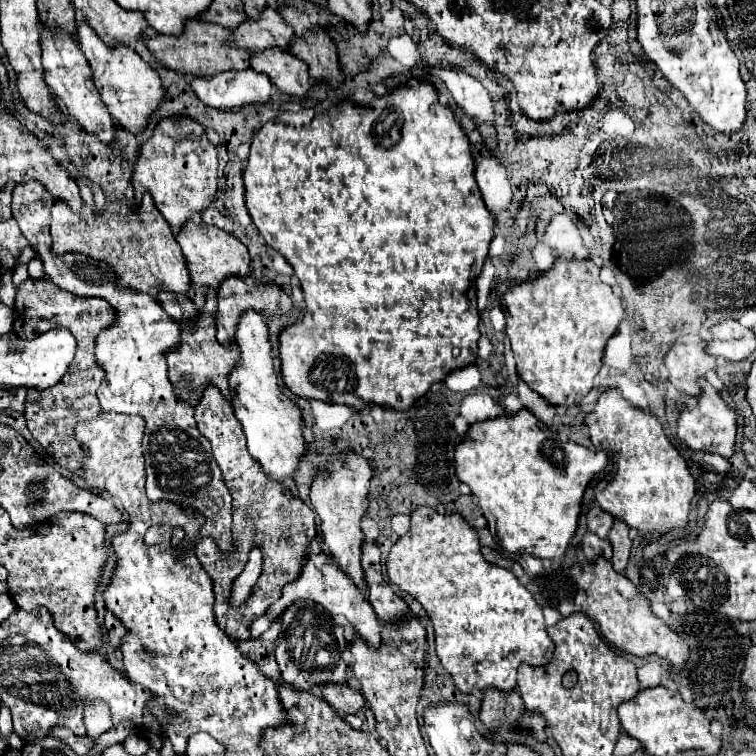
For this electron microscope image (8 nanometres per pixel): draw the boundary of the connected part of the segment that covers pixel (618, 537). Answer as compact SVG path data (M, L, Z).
M615 519L611 531L609 531L609 543L613 545L613 557L611 565L615 571L623 571L629 561L629 549L631 549L631 539L629 539L629 527L623 525L621 519Z

